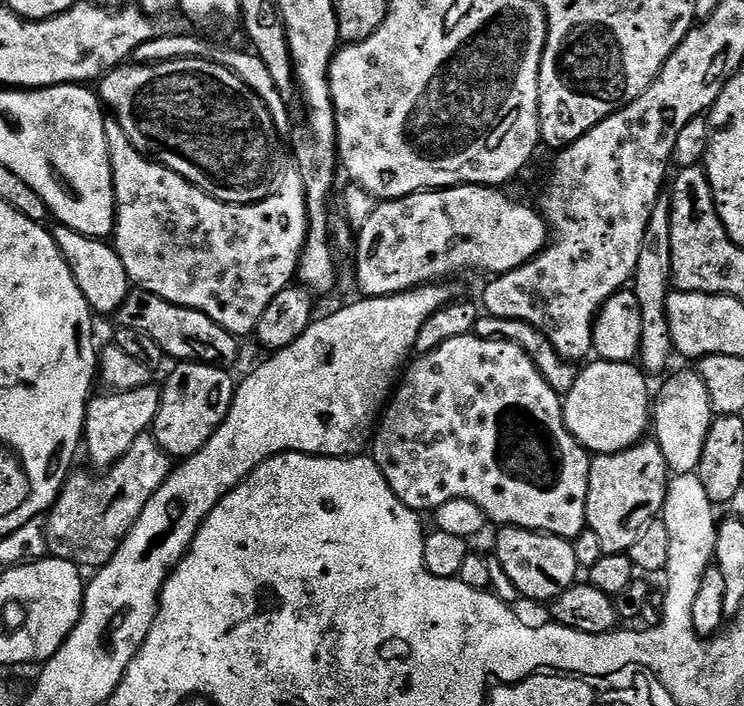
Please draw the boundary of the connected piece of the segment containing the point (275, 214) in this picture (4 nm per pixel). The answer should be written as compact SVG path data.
M115 118L105 119L104 129L106 130L106 142L108 143L110 166L112 167L114 194L116 195L114 247L116 253L122 258L122 266L126 266L129 281L135 287L144 288L150 294L158 294L158 298L162 298L166 302L206 314L206 318L210 318L218 326L222 326L234 337L251 337L255 333L262 314L266 314L266 306L270 306L270 302L274 302L274 298L278 293L293 283L300 267L300 256L304 253L304 243L308 237L308 203L304 197L304 183L301 182L299 175L292 174L292 176L286 177L284 181L281 179L272 195L267 196L265 200L260 200L257 204L224 204L218 198L206 194L198 186L188 183L178 174L174 174L174 170L170 170L166 166L157 164L156 161L143 156L132 145L130 138L126 138L122 126Z

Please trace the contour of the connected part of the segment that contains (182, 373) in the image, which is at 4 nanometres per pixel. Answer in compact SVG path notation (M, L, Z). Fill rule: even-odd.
M180 362L175 367L168 381L162 384L158 414L150 432L169 457L187 458L203 450L218 426L222 426L232 405L236 384L231 371L210 364Z

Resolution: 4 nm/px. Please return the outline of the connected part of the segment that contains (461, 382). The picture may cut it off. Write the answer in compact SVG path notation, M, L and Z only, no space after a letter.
M469 334L450 338L450 342L442 342L442 346L438 346L433 352L421 355L416 359L407 365L390 403L383 409L382 415L379 417L378 427L370 441L371 459L376 461L376 465L386 478L388 488L394 490L397 498L407 508L415 510L417 514L431 513L438 506L442 506L442 502L450 502L454 498L466 498L477 504L484 512L485 517L491 523L493 520L496 526L528 528L532 532L546 532L549 536L560 536L562 539L570 541L582 535L588 527L586 504L593 457L567 428L564 421L561 393L555 392L546 382L546 378L542 378L538 366L534 366L534 362L530 358L530 354L526 354L526 350L522 350L522 346L514 346L514 342L484 340L480 336Z

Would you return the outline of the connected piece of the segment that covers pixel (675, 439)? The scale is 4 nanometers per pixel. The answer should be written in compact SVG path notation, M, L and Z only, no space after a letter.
M699 371L674 372L663 381L665 384L660 388L660 397L654 400L654 440L673 473L692 474L699 469L714 413L706 382L702 382Z

